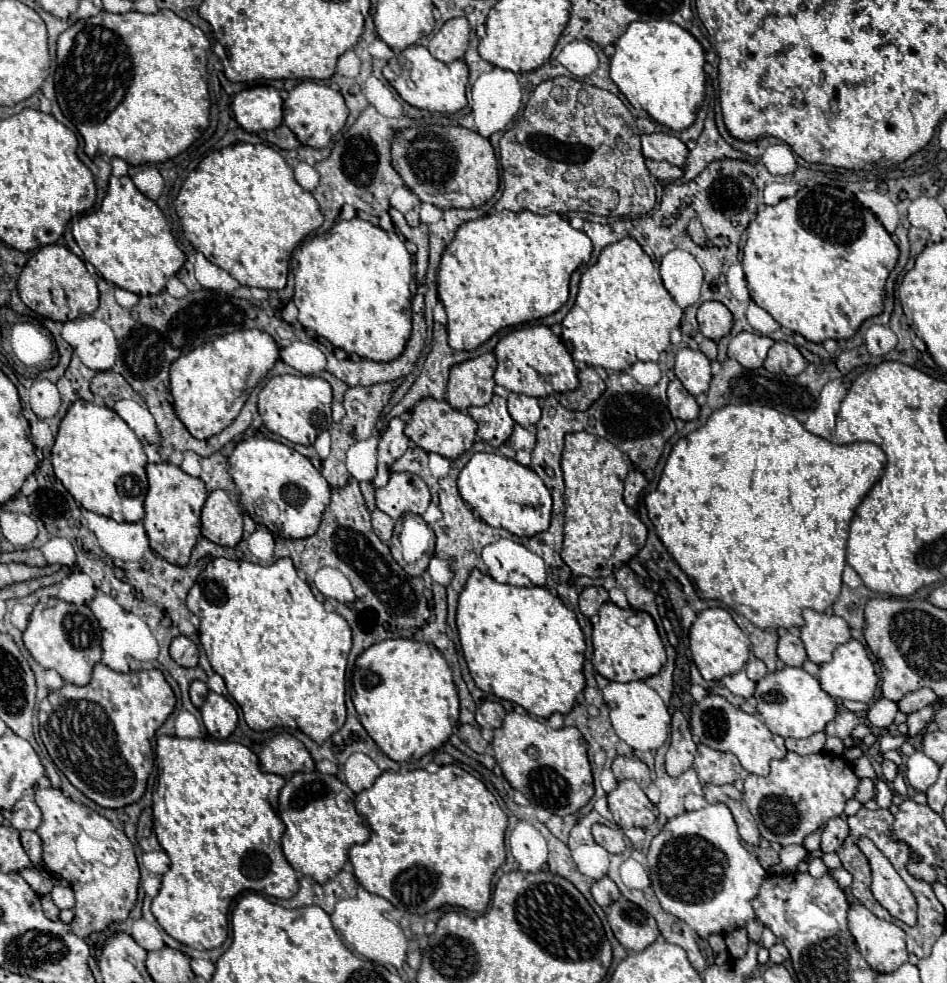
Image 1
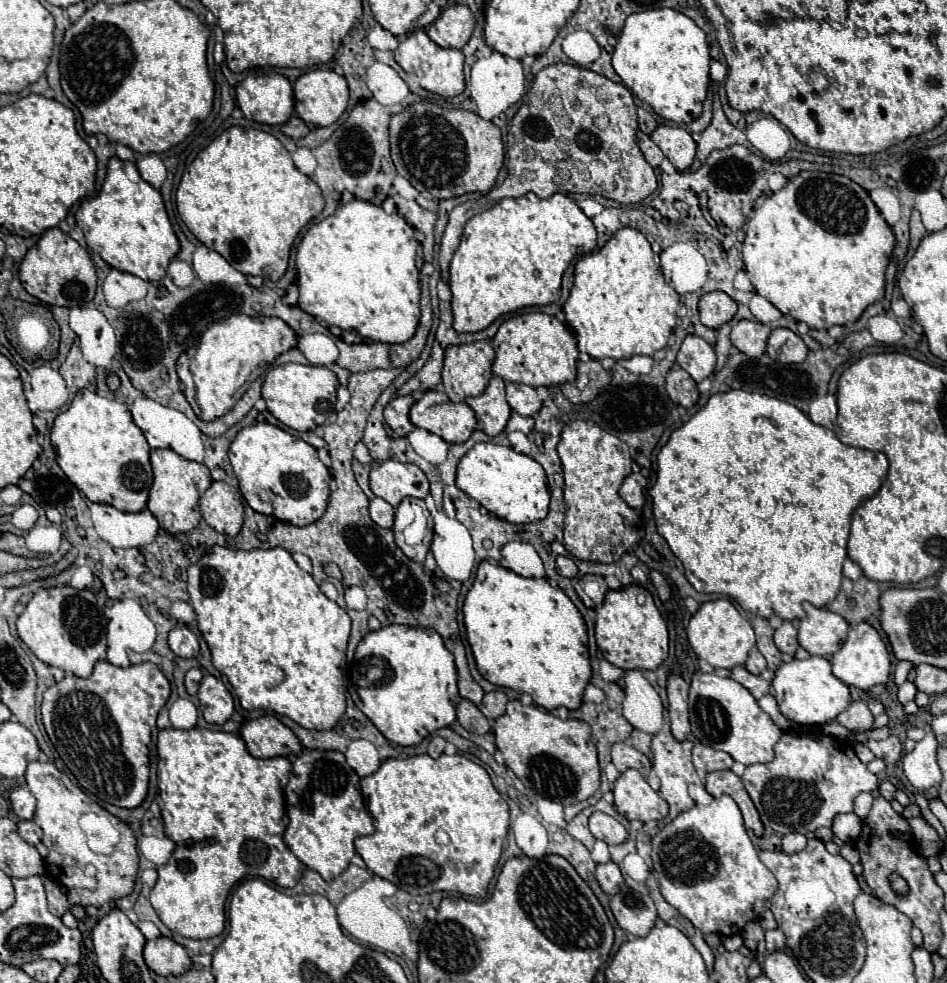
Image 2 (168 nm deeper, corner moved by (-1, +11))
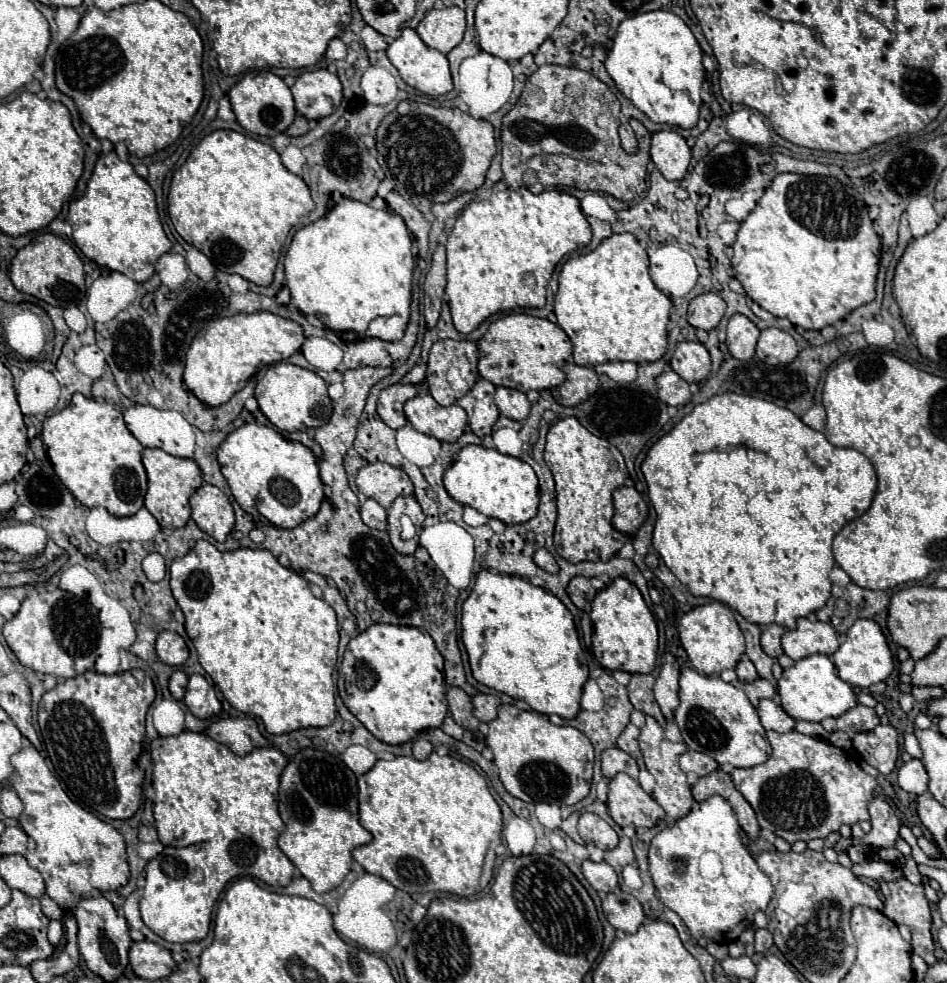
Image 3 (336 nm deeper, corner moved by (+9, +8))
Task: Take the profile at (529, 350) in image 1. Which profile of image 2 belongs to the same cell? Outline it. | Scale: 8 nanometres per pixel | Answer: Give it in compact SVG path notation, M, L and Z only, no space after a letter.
M529 312L505 320L493 338L493 348L497 356L493 362L493 374L507 382L519 382L537 388L575 380L575 362L579 350L573 334L555 316Z

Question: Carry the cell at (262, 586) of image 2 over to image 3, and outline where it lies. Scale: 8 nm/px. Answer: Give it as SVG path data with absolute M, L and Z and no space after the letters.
M201 539L187 555L173 559L169 575L173 597L185 615L185 631L199 653L199 663L237 711L261 717L267 733L273 735L333 723L335 687L331 675L337 663L339 625L331 605L313 597L297 571L283 567L265 549L221 553Z

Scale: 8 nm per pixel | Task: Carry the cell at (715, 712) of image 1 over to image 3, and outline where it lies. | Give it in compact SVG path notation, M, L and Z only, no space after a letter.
M683 669L679 677L679 707L675 709L675 723L679 725L679 731L683 735L683 741L689 749L705 753L713 757L719 765L729 763L733 767L753 767L759 763L765 763L771 755L771 743L767 739L767 733L759 721L757 709L751 705L747 695L737 689L731 683L725 683L719 677L703 675L695 669Z

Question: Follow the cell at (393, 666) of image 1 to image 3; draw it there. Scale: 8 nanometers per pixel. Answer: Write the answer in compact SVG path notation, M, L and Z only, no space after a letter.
M381 623L367 627L349 641L339 675L345 679L347 709L383 743L401 745L423 729L441 727L447 715L443 657L423 629Z

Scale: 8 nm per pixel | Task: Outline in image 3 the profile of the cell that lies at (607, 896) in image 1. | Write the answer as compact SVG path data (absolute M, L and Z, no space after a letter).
M583 861L583 875L591 883L595 891L611 893L617 889L617 873L609 863L595 863L595 861Z

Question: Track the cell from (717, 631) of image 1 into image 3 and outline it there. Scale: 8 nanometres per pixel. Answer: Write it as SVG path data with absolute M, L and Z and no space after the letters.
M717 601L695 607L693 611L685 613L679 621L679 639L693 667L705 675L721 673L723 669L733 669L741 659L741 655L745 653L745 639L731 609Z

